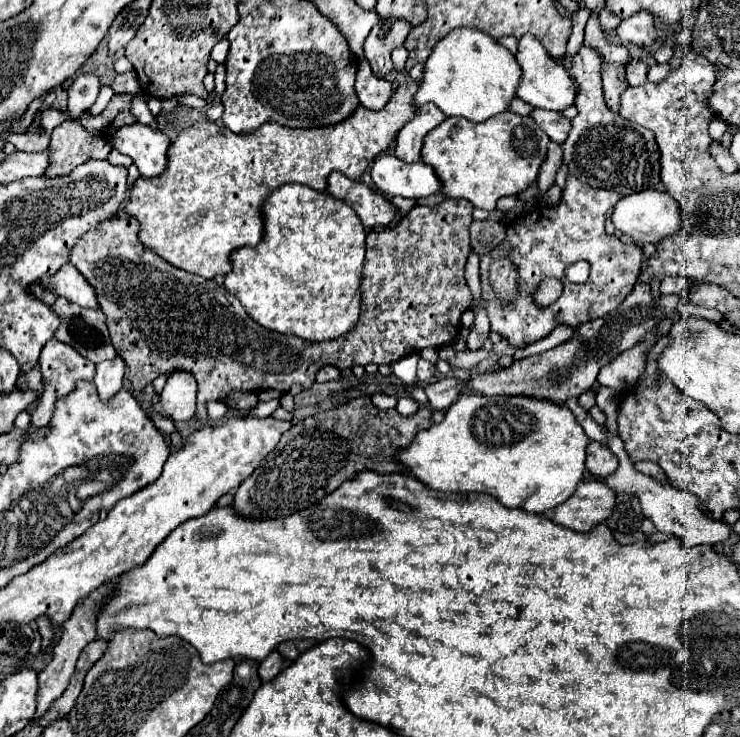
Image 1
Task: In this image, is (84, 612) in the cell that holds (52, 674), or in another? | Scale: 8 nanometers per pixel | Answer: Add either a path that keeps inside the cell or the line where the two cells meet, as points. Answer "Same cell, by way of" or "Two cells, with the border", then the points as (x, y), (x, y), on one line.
Same cell, by way of (72, 632)

